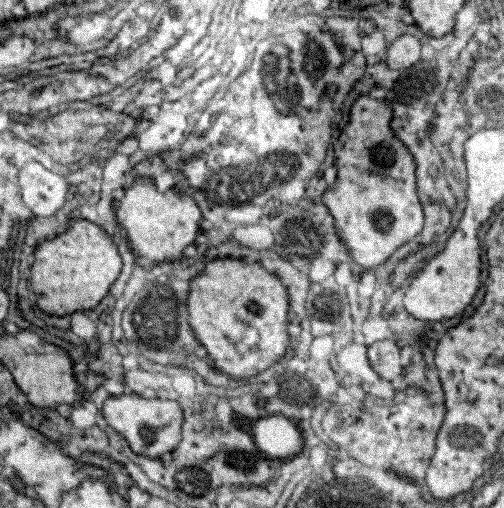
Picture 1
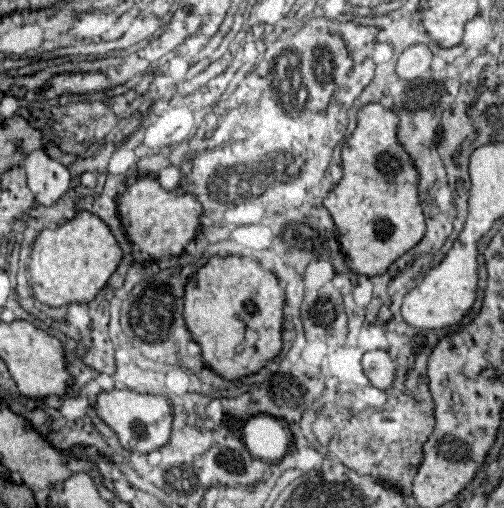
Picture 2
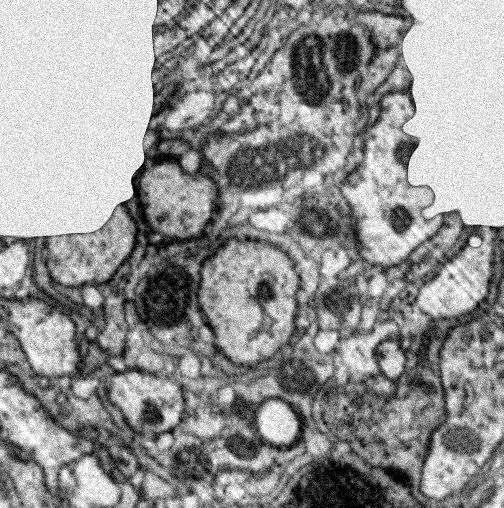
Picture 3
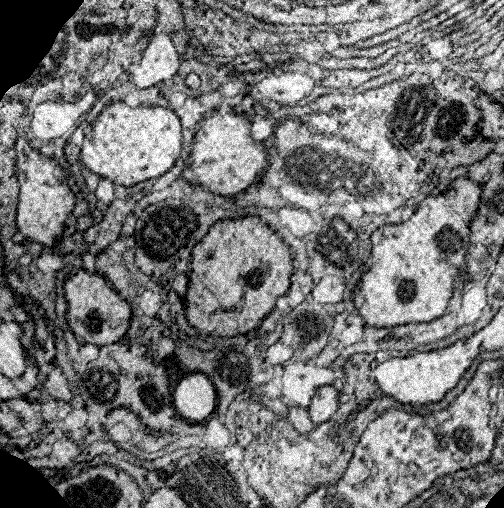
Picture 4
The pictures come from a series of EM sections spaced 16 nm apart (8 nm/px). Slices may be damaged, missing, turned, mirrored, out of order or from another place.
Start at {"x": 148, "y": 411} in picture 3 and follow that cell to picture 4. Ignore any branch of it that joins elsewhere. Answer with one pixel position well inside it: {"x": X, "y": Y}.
{"x": 97, "y": 313}

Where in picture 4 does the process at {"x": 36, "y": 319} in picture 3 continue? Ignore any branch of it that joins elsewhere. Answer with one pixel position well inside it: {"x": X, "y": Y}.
{"x": 46, "y": 201}

